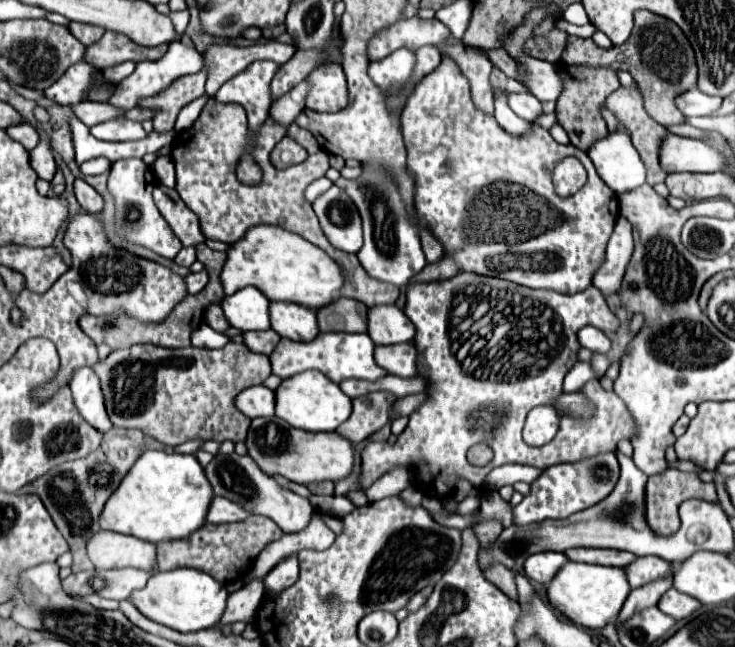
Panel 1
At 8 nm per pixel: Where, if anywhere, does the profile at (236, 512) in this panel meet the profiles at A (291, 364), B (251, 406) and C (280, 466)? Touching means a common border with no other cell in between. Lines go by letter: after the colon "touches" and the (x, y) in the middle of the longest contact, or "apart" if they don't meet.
A: apart
B: apart
C: apart

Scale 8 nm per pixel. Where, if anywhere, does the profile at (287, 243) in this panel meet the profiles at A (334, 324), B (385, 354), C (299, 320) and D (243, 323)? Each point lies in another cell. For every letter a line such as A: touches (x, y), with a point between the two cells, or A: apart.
A: touches (329, 304)
B: apart
C: touches (297, 303)
D: touches (252, 286)

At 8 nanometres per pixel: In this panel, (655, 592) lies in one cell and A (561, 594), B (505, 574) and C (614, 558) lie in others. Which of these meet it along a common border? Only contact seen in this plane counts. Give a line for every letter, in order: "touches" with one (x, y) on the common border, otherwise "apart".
A: touches (622, 605)
B: apart
C: apart

